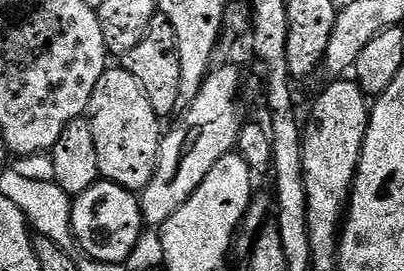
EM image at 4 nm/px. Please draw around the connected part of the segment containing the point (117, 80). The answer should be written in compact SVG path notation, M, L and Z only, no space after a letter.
M122 67L107 68L101 79L97 79L97 87L93 87L85 116L91 123L93 147L97 147L100 178L132 191L145 188L149 179L153 179L157 163L161 119L149 104L141 83Z

